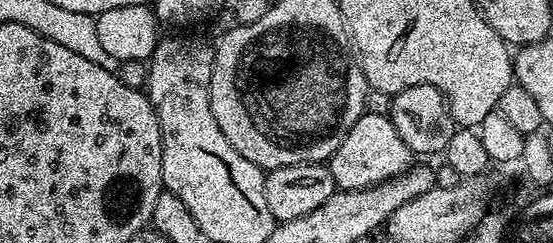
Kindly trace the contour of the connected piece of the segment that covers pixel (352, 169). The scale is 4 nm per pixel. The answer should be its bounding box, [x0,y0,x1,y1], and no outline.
[329,111,413,192]

